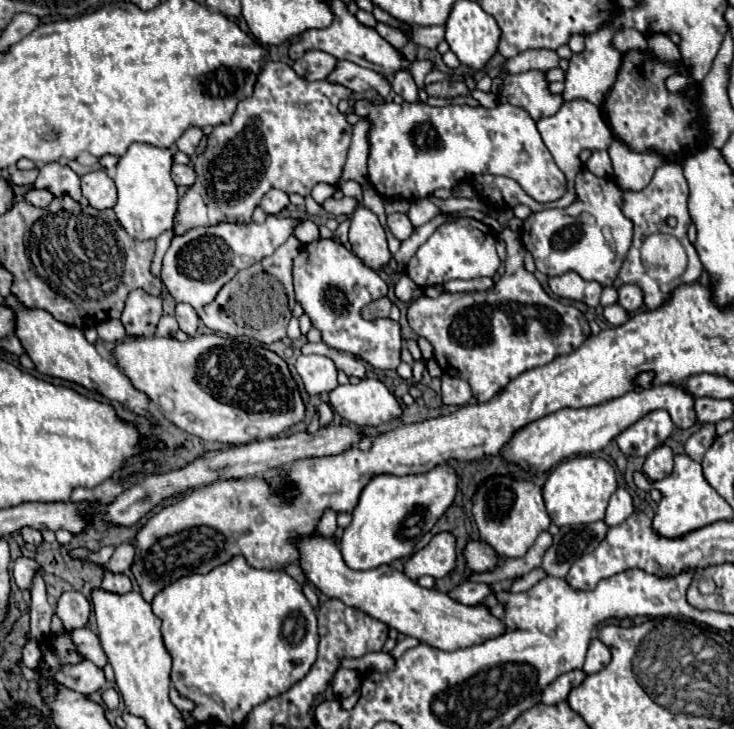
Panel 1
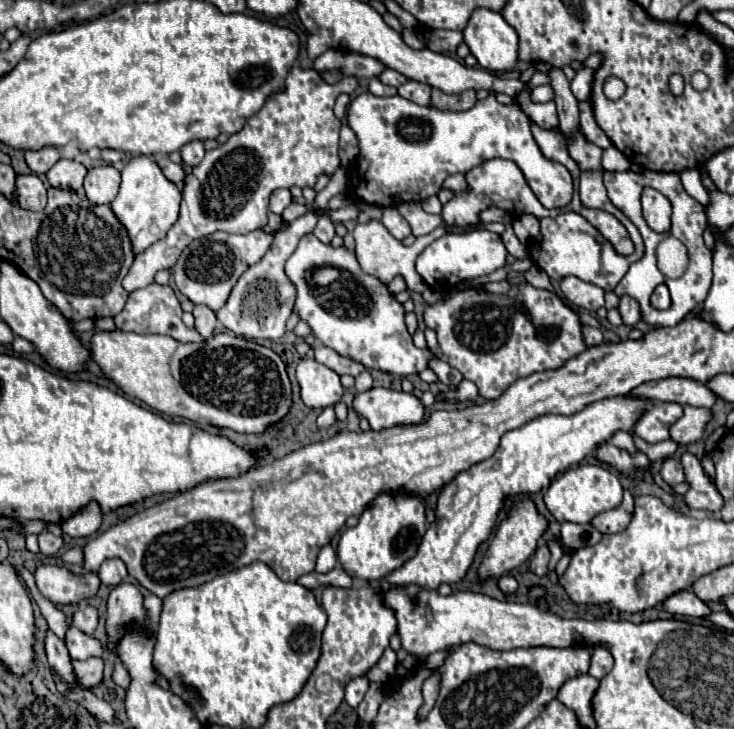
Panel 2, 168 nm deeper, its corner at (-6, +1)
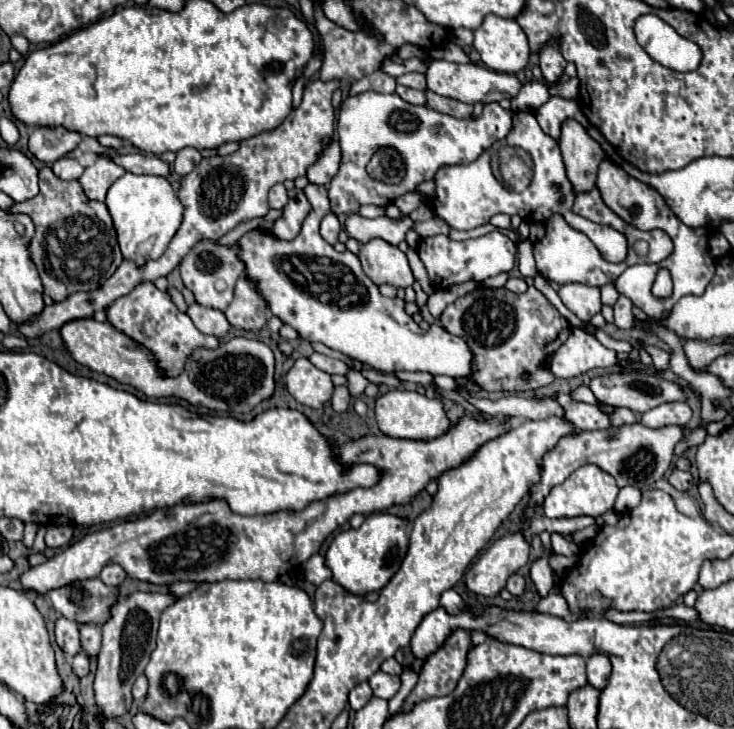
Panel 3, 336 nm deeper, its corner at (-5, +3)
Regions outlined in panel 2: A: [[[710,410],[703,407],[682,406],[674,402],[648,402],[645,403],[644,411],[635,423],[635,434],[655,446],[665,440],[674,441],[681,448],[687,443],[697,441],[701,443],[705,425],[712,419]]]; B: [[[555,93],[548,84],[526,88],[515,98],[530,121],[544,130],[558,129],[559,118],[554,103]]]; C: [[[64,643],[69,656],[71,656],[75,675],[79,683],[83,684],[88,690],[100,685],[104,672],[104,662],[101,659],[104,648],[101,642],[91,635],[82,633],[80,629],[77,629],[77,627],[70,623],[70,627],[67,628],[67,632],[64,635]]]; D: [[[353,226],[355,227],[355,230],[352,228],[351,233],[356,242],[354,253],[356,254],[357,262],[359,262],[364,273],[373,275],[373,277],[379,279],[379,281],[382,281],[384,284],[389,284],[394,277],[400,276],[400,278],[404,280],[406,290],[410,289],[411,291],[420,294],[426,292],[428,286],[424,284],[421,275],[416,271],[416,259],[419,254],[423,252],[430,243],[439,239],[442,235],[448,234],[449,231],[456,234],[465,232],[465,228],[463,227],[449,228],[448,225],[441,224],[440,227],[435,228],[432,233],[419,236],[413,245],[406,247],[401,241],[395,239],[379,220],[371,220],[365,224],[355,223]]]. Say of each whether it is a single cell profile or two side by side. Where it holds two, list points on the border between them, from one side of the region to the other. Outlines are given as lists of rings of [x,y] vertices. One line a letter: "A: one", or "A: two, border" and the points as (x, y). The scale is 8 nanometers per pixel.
A: two, border (683, 406), (682, 414), (668, 429), (669, 439)
B: two, border (531, 89), (529, 97), (535, 102), (553, 101)
C: two, border (100, 658), (98, 656), (91, 656), (82, 660), (72, 660)
D: one

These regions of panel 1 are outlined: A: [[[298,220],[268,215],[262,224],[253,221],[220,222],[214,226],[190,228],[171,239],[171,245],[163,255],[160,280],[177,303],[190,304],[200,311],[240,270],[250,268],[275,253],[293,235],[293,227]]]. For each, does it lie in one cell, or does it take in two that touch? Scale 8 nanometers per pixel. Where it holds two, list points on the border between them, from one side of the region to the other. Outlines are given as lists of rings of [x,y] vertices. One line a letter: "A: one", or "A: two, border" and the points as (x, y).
A: one

